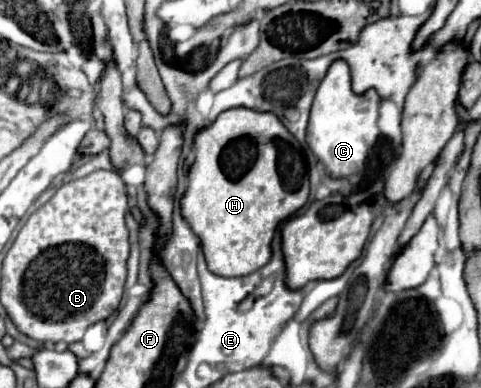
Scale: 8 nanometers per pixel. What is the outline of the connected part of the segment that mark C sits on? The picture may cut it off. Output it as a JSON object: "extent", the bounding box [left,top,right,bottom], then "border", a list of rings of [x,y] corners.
{"extent":[307,59,379,177],"border":[[[335,59],[321,81],[311,115],[307,125],[307,143],[317,159],[321,159],[331,177],[351,177],[365,167],[365,159],[379,137],[377,127],[377,109],[379,109],[377,91],[365,91],[365,95],[357,95],[351,89],[349,65],[345,59]]]}

